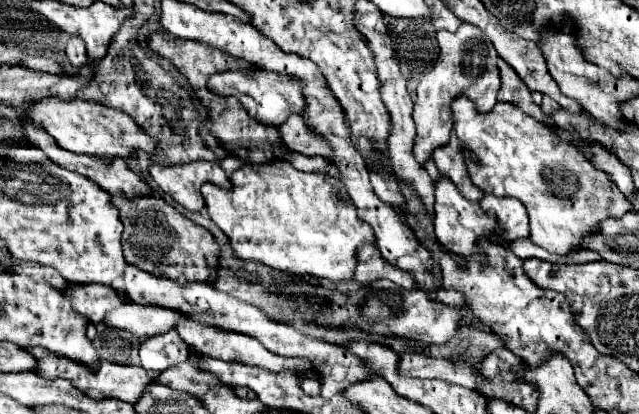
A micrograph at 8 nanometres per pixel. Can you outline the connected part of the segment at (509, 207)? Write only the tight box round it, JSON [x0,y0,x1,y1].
[480,196,530,240]

